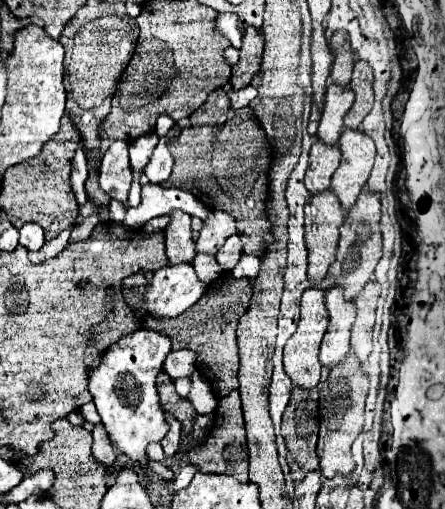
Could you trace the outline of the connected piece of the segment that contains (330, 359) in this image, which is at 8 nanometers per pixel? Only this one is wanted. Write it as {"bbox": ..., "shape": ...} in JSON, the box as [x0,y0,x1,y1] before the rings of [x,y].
{"bbox":[319,288,355,370],"shape":[[[329,288],[325,304],[329,312],[329,328],[321,342],[319,362],[323,368],[331,370],[349,352],[349,330],[355,322],[355,306],[343,298],[341,288]]]}

